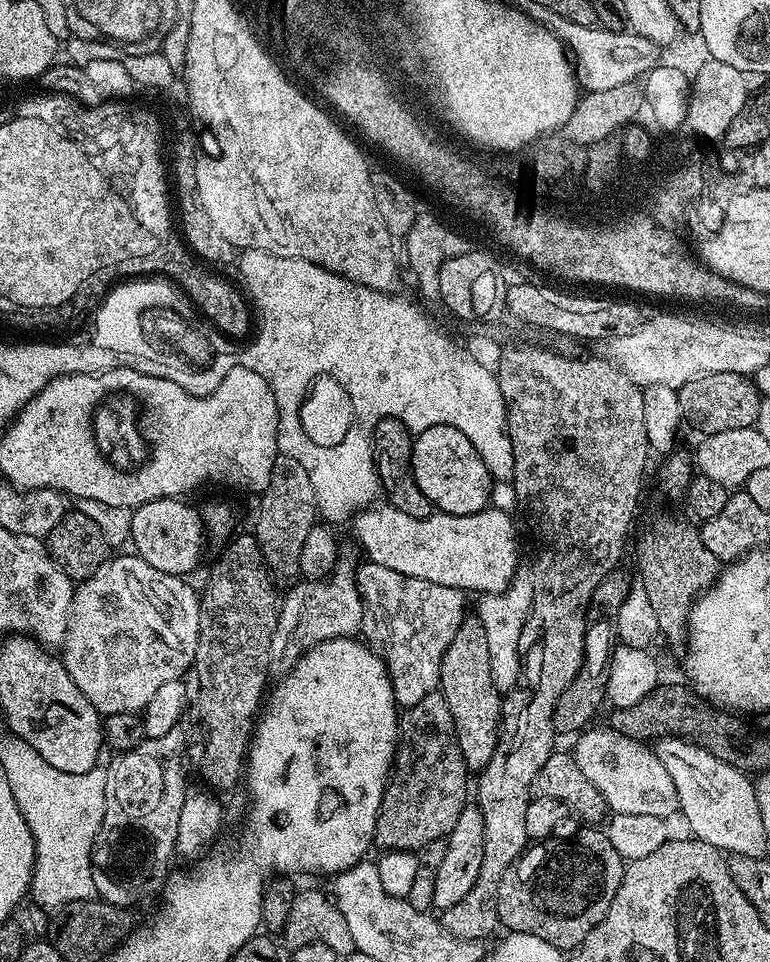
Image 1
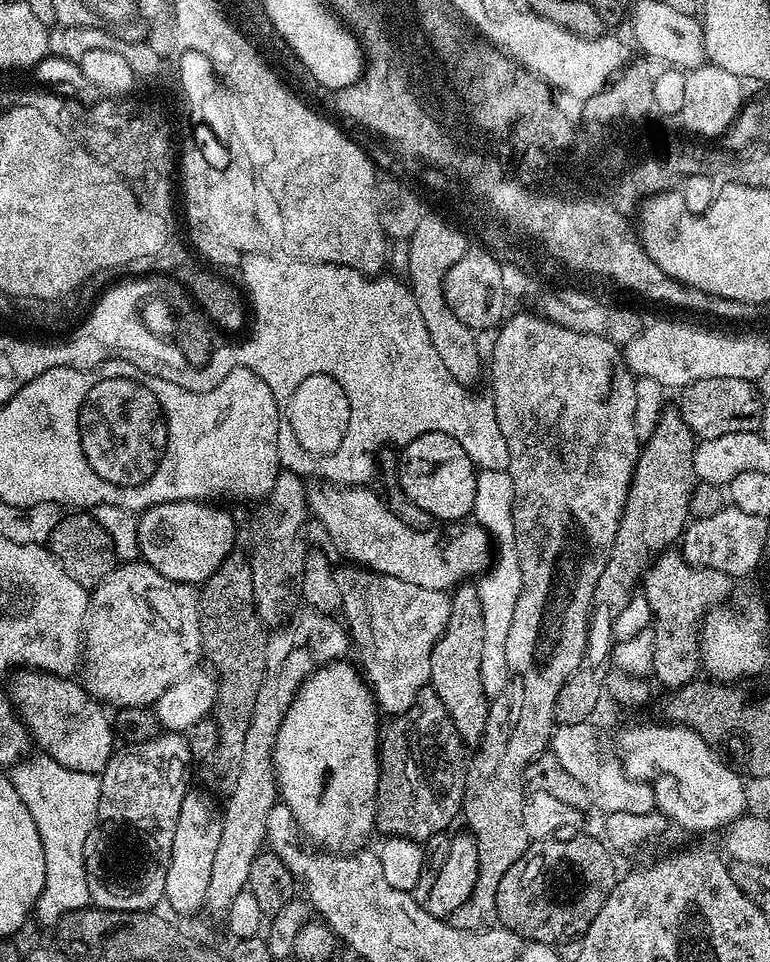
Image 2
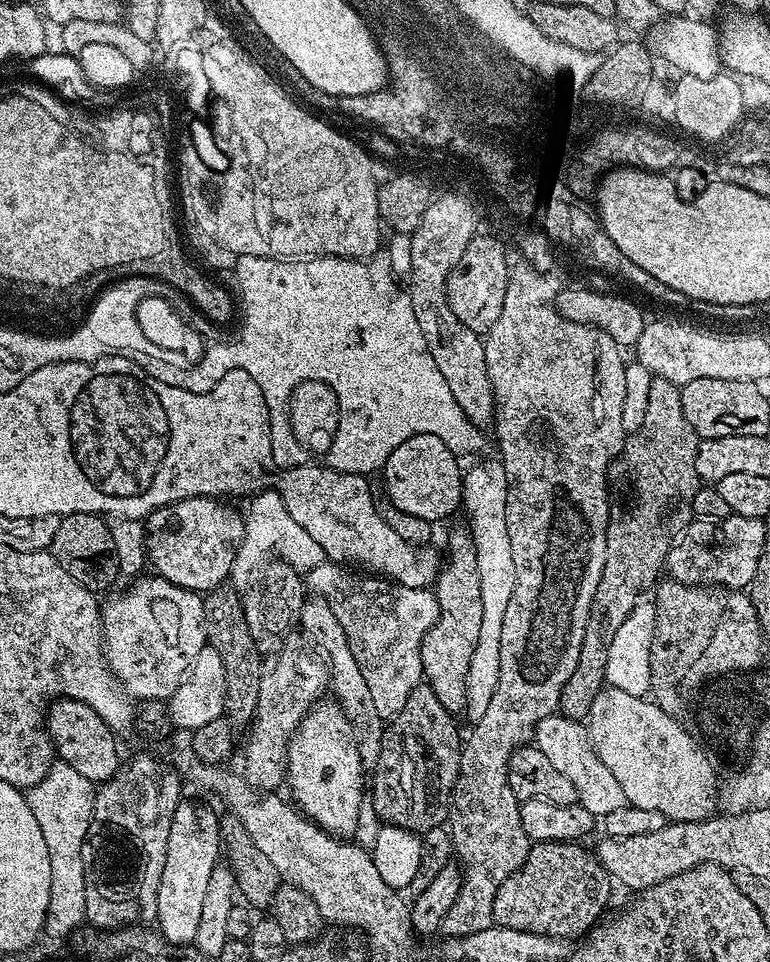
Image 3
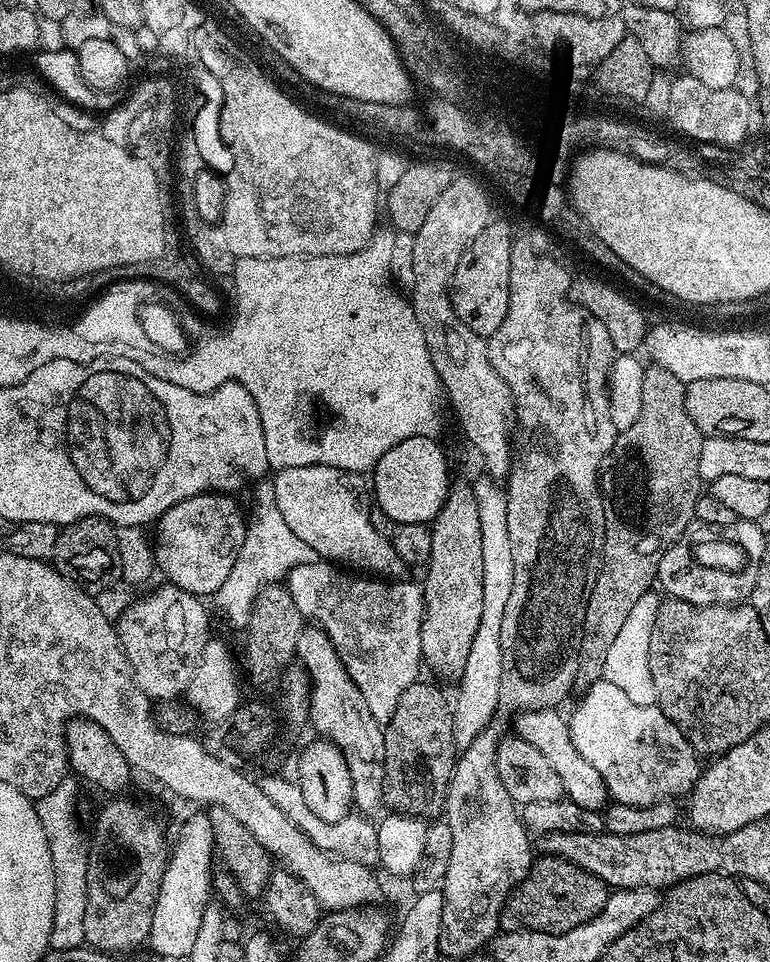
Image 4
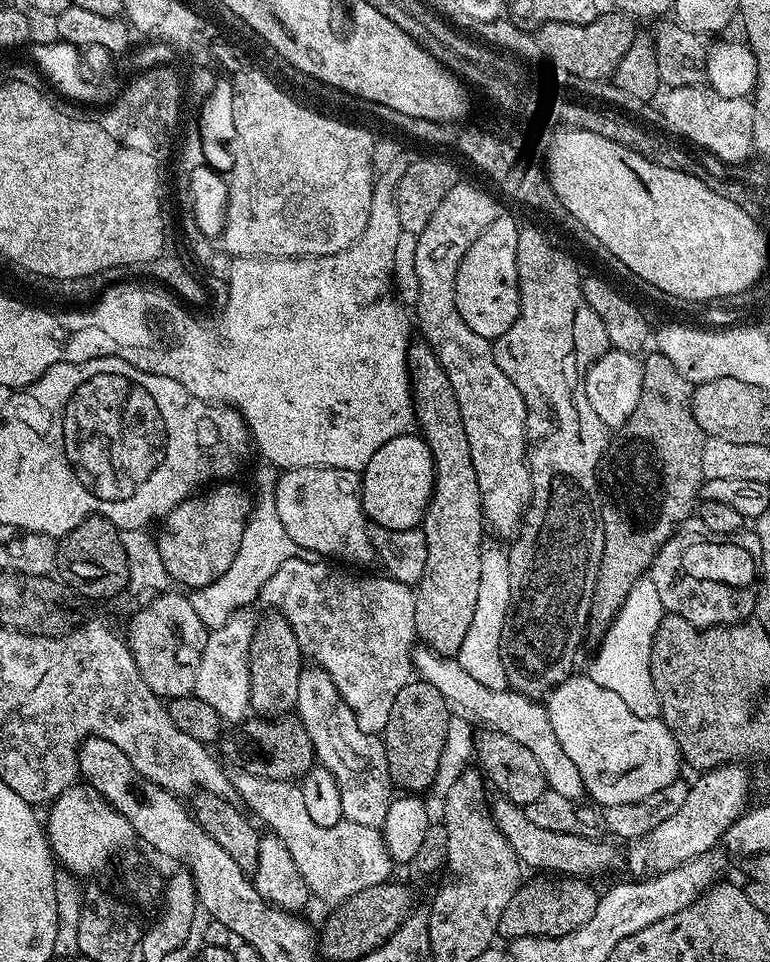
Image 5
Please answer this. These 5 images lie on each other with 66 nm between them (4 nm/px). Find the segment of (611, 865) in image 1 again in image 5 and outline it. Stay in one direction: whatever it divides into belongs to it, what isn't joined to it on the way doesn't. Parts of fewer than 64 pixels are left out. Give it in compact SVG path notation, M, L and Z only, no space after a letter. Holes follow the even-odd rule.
M542 878L533 884L525 883L506 902L502 918L498 918L498 933L508 942L527 936L565 936L590 922L601 898L584 878Z

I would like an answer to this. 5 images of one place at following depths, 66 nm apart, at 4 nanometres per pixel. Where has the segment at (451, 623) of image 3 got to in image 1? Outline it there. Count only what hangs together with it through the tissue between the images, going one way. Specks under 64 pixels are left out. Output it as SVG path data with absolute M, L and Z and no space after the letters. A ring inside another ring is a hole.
M465 615L462 626L458 626L458 634L454 634L454 642L446 646L438 691L446 698L446 706L450 706L458 746L468 771L479 774L494 756L502 715L502 693L496 687L490 670L490 645L486 642L486 630L482 627L479 615Z

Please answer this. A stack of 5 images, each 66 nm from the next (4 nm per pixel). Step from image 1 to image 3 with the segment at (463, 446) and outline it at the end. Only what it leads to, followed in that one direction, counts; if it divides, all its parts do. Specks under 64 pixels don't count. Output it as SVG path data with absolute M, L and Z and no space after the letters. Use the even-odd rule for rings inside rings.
M414 434L414 438L406 438L406 442L402 442L402 446L398 446L398 450L390 454L390 458L386 458L382 469L384 488L388 491L387 503L406 514L414 514L414 518L433 522L446 519L455 508L457 511L461 507L464 495L462 467L460 468L456 459L458 459L457 453L450 447L449 441L434 434Z

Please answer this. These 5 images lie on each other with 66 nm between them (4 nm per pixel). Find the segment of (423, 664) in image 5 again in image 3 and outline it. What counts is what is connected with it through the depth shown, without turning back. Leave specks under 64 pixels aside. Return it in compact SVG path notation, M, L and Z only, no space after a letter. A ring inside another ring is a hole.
M553 714L542 718L542 722L534 725L534 746L546 754L546 759L564 775L574 786L576 799L590 814L603 818L610 810L625 807L626 801L622 786L618 786L618 778L606 770L606 766L598 757L596 749L583 723L570 720L563 714Z

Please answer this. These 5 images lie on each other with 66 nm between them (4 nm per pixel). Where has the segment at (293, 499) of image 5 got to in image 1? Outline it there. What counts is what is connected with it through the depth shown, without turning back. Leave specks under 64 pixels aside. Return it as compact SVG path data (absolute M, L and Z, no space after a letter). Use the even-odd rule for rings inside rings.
M387 502L379 506L368 506L363 510L365 512L357 511L351 517L350 525L352 524L352 532L356 535L361 550L368 555L365 557L378 566L390 566L390 570L398 570L398 574L422 578L426 582L438 582L438 586L461 588L465 594L504 592L513 576L517 575L516 528L512 525L513 517L509 513L489 506L484 511L474 514L446 514L433 511L432 515L419 520L410 518L410 514L402 514L402 510L393 508Z

